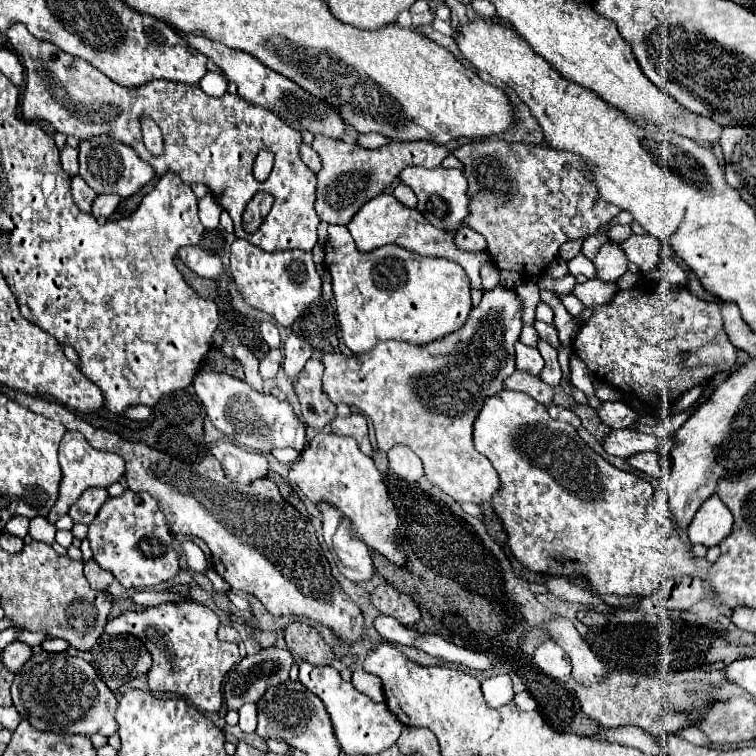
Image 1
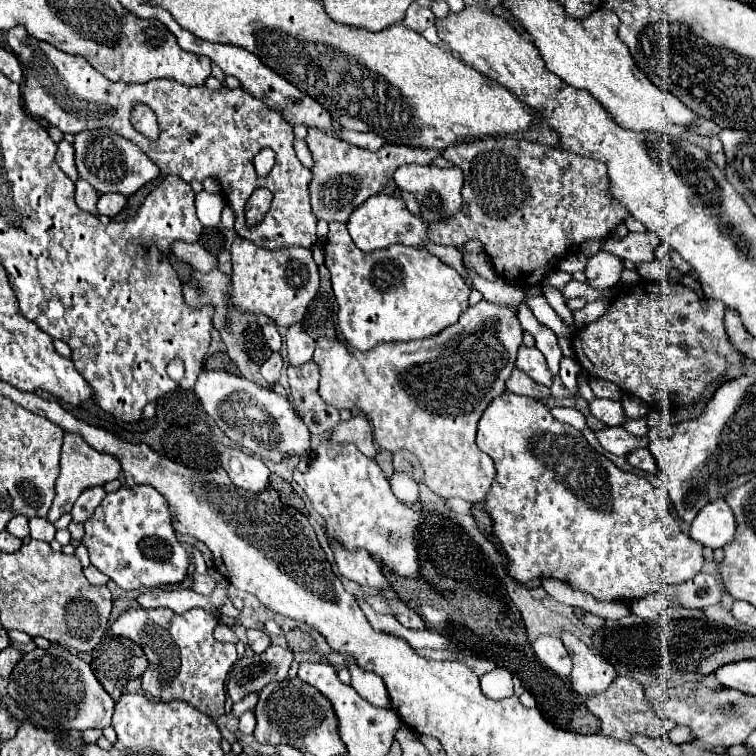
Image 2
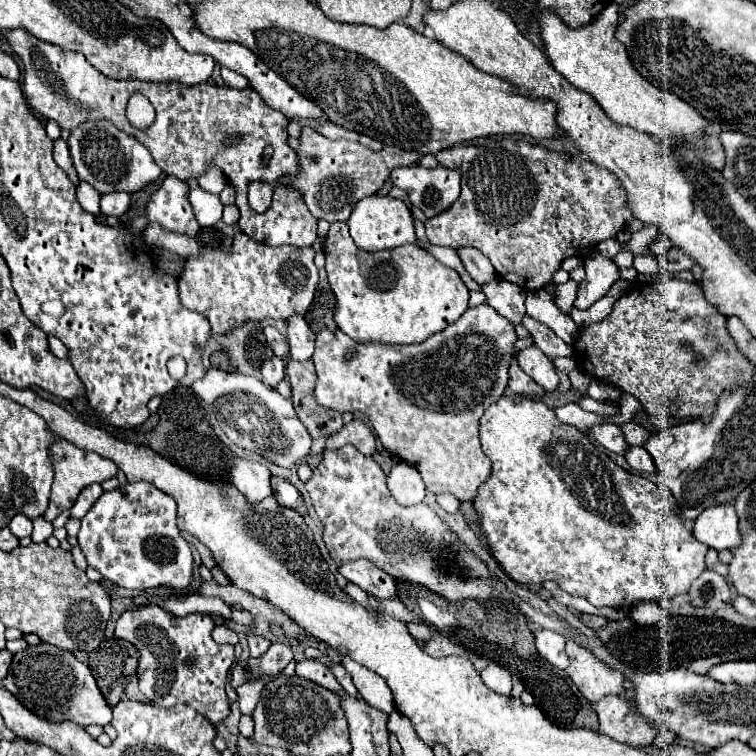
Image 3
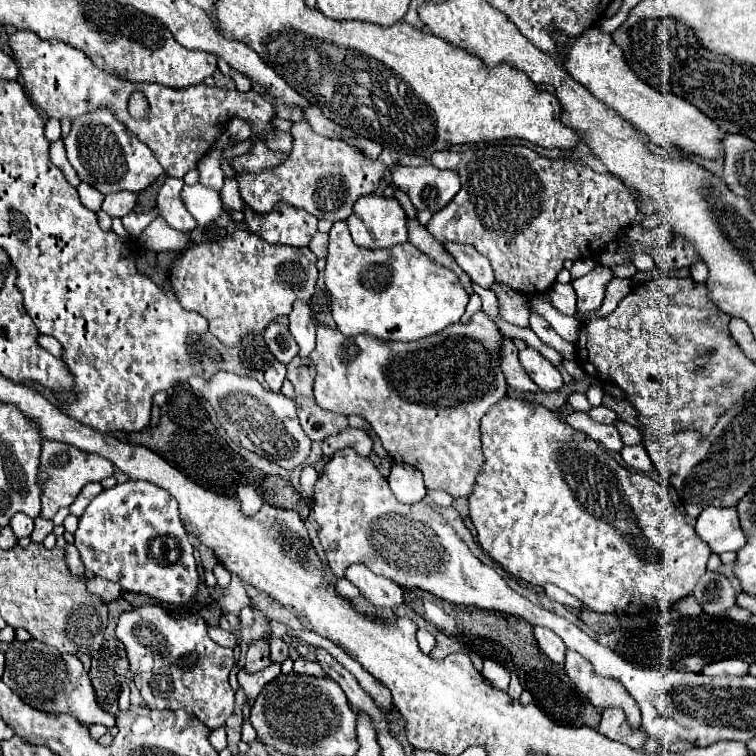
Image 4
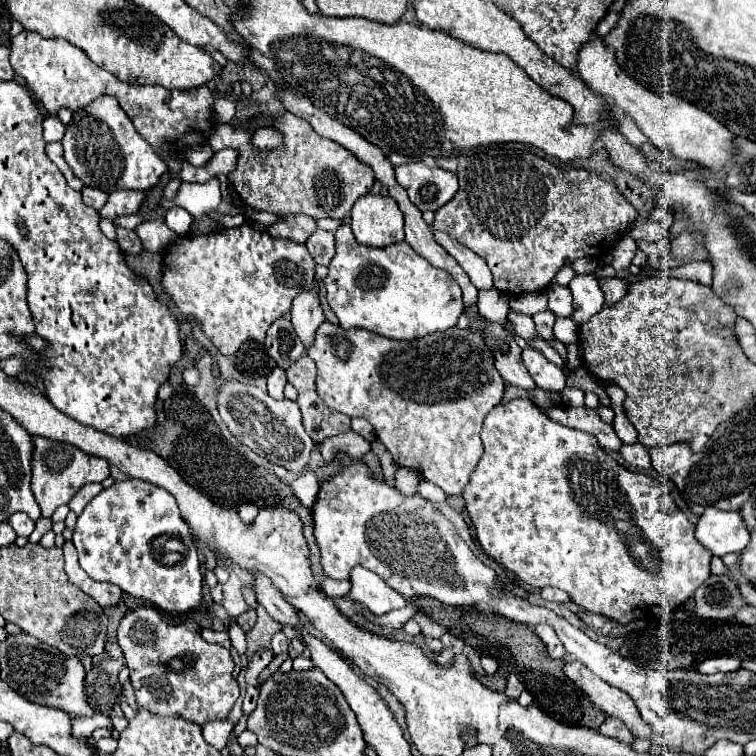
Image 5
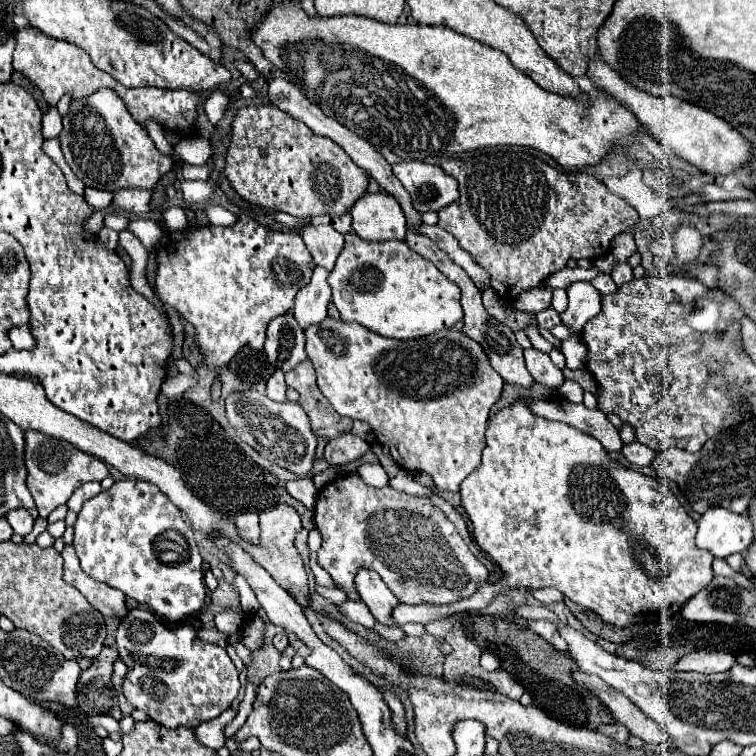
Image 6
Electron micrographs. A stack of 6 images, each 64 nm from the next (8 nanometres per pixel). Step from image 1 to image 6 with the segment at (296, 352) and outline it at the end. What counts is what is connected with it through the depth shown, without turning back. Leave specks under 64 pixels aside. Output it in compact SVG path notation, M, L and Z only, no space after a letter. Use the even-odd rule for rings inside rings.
M322 266L314 268L314 276L306 288L302 288L294 298L294 318L302 330L308 326L316 326L322 322L326 314L326 306L330 304L330 286L326 282L328 270Z

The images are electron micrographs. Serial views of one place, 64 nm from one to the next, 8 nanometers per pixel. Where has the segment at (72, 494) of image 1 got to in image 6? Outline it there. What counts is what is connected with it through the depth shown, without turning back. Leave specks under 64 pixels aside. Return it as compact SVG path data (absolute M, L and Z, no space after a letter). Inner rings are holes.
M24 432L26 436L26 466L28 466L28 488L32 492L32 498L38 506L38 512L42 518L48 518L48 514L58 508L60 504L66 504L72 492L82 486L84 482L92 480L104 480L108 476L106 464L90 454L84 454L82 450L74 448L72 444L64 440L56 440L52 436L46 436L42 432Z

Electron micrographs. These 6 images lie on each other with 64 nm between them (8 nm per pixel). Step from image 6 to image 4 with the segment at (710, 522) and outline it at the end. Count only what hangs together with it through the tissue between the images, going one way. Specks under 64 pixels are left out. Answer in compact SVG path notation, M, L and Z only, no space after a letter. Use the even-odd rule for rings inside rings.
M706 508L698 516L694 530L716 554L728 550L738 552L746 544L736 508Z

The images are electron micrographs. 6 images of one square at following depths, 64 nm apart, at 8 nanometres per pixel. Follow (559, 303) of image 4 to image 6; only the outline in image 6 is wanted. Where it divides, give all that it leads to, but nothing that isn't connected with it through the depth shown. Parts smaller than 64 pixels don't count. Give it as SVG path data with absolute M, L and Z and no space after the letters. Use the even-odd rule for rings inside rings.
M556 288L556 290L552 292L552 308L554 308L558 314L562 314L562 312L568 308L568 294L566 294L566 290Z

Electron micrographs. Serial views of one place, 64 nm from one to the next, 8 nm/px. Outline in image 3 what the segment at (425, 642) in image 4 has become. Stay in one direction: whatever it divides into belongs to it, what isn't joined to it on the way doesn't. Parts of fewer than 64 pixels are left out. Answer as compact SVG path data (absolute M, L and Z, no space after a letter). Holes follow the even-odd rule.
M406 622L406 626L408 626L408 632L418 640L430 640L432 638L430 628L426 624L422 624L422 622Z

